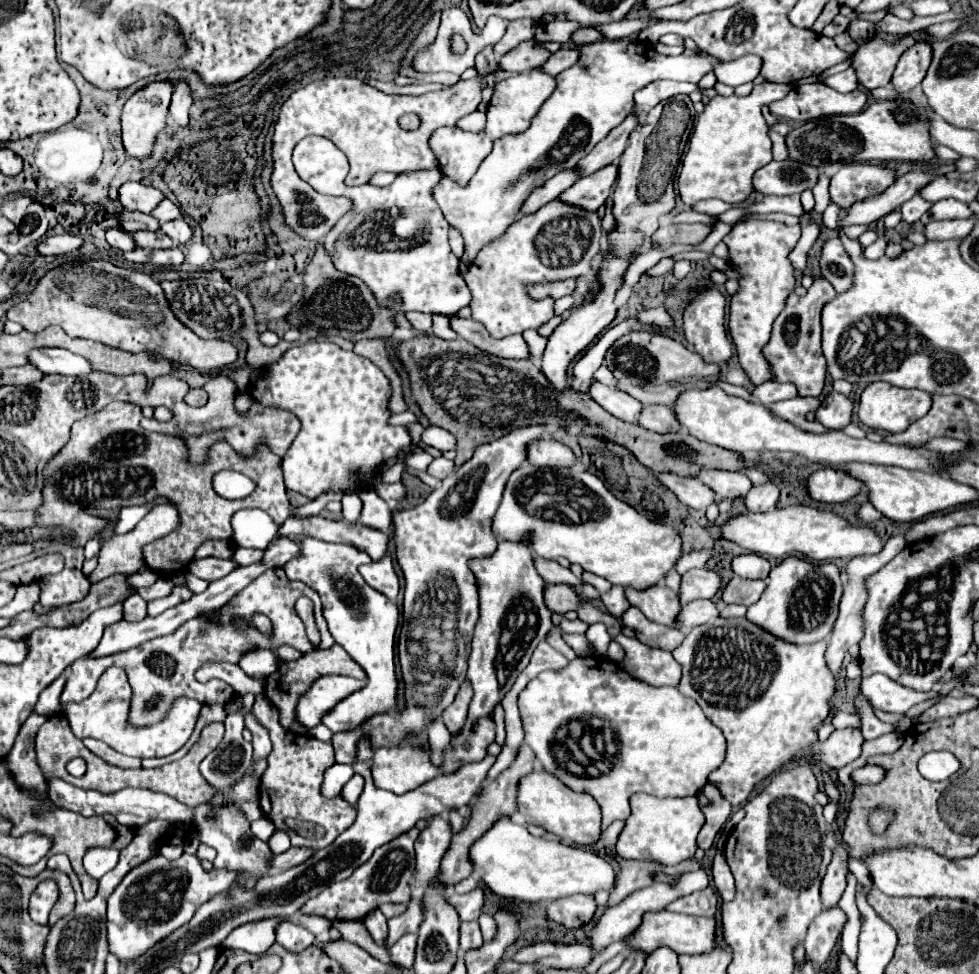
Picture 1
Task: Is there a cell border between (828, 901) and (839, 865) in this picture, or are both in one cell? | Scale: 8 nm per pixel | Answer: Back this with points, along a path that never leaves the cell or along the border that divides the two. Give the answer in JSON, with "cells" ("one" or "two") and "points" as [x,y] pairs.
{"cells":"one","points":[[839,878]]}

